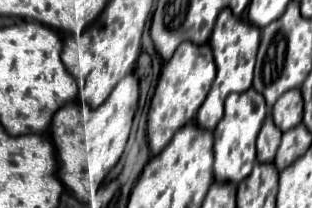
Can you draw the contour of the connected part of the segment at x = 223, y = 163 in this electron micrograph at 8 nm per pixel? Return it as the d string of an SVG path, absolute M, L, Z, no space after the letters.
M253 88L229 94L225 100L225 116L215 128L215 180L221 182L241 182L249 176L255 162L255 138L267 116L265 100Z

